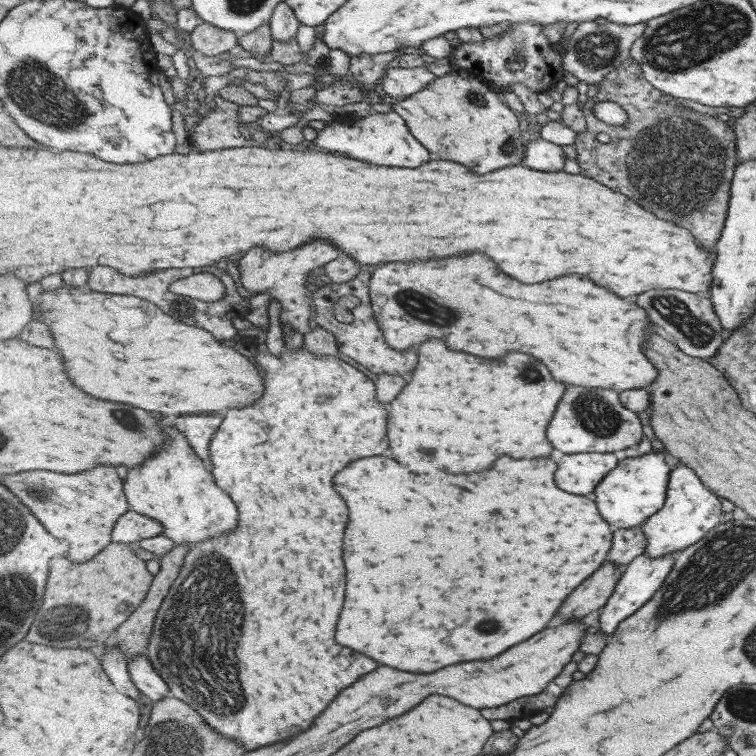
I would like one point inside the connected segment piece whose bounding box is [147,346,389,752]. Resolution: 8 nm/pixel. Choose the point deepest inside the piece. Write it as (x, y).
(229, 615)

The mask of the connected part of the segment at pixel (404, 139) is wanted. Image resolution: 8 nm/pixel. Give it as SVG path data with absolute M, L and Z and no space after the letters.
M391 110L386 113L373 113L358 120L342 120L325 126L312 144L325 148L328 152L335 150L351 158L379 164L379 166L399 166L415 168L433 160L433 155L426 146L411 132L406 119Z

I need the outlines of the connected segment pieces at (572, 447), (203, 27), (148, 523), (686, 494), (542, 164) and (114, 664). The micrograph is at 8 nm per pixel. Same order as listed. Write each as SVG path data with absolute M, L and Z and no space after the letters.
M569 386L549 426L549 438L565 454L614 453L637 446L644 435L637 412L623 406L620 391Z
M201 23L197 28L190 32L193 47L197 52L205 56L219 56L229 52L239 44L239 34L229 30L223 30L213 24Z
M130 510L117 521L113 538L119 544L139 545L140 541L164 534L164 530L165 526L159 520Z
M681 462L679 466L673 466L666 505L642 525L649 539L645 553L649 553L651 557L663 557L697 544L719 525L719 516L721 516L721 504L714 491L702 481L702 478L699 478L693 467Z
M541 137L527 143L526 158L523 164L533 170L561 172L565 170L565 152L555 142Z
M106 645L101 664L107 671L109 678L123 694L127 694L127 696L139 700L142 692L137 688L137 685L135 685L129 674L128 662L123 650L115 648L114 645Z

